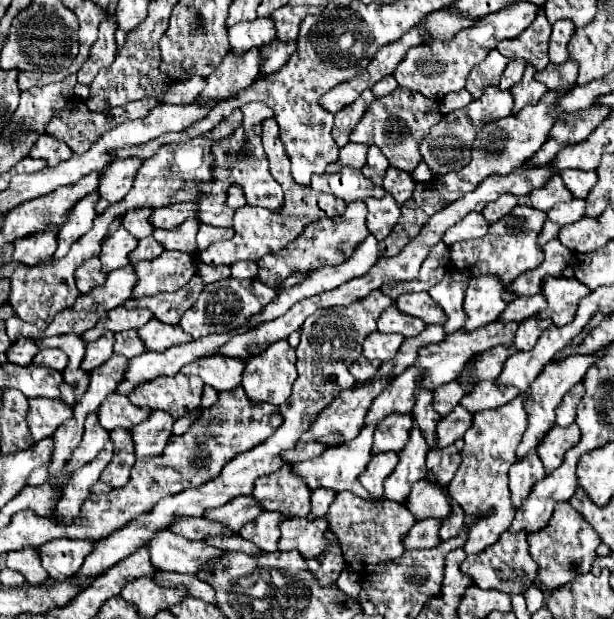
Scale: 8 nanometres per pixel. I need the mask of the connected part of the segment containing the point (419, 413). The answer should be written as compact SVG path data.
M421 386L415 390L417 394L417 404L413 408L413 418L417 420L419 428L423 430L423 436L427 438L429 448L435 446L435 422L441 418L433 410L433 390L423 390Z

